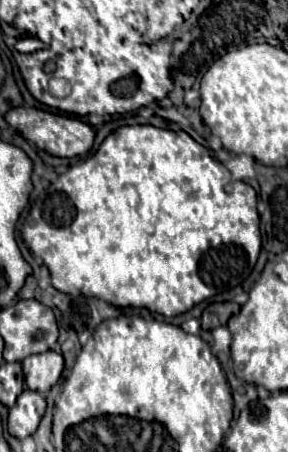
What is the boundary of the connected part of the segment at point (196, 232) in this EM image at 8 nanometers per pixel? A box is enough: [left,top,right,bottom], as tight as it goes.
[22,125,262,317]

